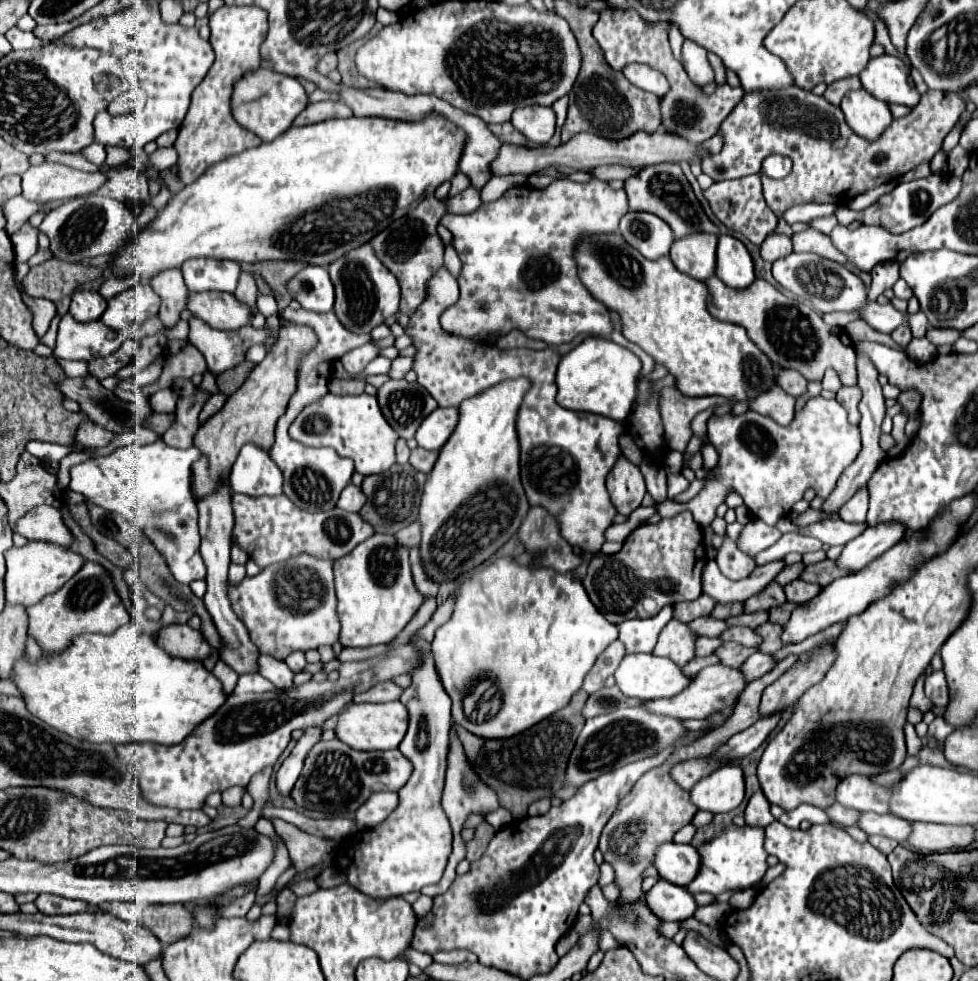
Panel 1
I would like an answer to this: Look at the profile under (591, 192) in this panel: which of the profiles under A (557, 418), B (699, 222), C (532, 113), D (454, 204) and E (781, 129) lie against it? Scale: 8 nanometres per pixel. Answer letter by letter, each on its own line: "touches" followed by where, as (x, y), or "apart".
A: touches (450, 306)
B: touches (627, 198)
C: apart
D: touches (465, 213)
E: apart

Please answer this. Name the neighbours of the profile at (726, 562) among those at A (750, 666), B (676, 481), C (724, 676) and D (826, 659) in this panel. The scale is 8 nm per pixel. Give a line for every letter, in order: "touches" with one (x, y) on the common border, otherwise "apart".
A: apart
B: apart
C: apart
D: apart

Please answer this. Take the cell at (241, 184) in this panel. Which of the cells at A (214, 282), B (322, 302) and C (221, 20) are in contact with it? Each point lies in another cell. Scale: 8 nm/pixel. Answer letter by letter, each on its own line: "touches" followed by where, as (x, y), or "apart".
A: touches (209, 257)
B: touches (317, 266)
C: touches (223, 159)

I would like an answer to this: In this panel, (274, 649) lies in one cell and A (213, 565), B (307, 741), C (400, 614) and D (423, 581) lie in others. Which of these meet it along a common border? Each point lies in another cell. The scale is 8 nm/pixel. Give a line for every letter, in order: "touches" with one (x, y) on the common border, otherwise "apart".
A: touches (241, 620)
B: apart
C: touches (337, 601)
D: apart

